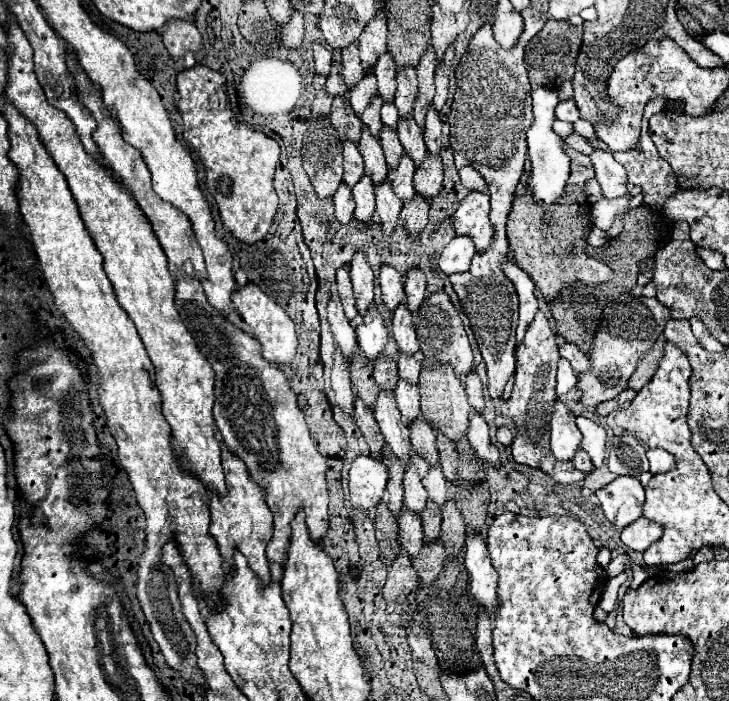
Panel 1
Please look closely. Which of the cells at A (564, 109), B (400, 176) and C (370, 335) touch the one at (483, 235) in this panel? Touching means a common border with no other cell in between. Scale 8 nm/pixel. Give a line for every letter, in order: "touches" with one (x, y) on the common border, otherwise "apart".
A: apart
B: apart
C: apart

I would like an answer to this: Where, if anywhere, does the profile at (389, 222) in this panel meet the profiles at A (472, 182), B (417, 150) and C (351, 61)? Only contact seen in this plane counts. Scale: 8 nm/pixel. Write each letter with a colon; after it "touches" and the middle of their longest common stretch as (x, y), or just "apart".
A: apart
B: apart
C: apart

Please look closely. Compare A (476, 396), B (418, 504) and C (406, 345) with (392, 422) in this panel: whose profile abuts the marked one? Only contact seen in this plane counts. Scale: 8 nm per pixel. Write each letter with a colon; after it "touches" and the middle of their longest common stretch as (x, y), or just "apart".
A: apart
B: touches (409, 460)
C: apart

